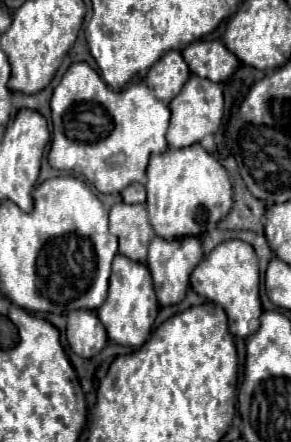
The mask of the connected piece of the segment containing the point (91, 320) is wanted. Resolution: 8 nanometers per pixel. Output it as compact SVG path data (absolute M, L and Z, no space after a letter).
M72 310L68 312L66 340L74 354L92 358L104 348L108 334L94 310Z

